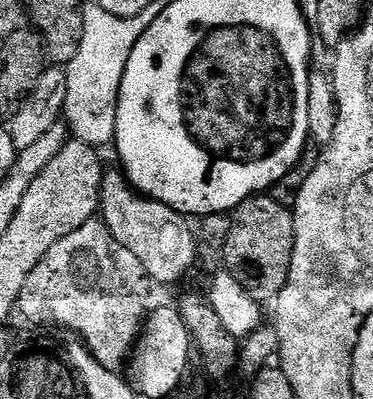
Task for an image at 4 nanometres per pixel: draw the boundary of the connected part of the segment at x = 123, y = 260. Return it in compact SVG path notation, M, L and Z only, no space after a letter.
M94 218L79 226L79 230L71 230L67 238L59 238L59 242L55 242L55 246L43 254L39 266L27 274L19 312L37 324L58 324L61 328L70 328L84 341L99 363L107 370L120 373L132 357L137 338L151 311L149 287L151 281L147 270L143 270L143 262L139 262L139 258L135 258L135 254L131 254L131 250L127 250L127 246L123 246L115 234L111 234L104 220Z

